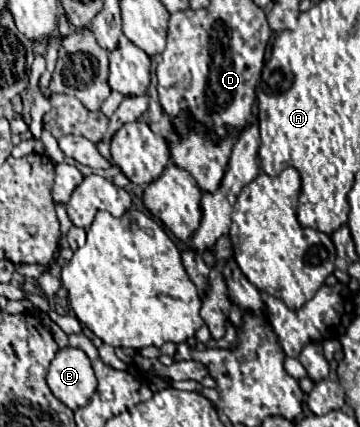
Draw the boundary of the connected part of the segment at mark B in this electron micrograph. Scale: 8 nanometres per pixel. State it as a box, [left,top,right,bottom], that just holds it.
[47,347,97,409]

